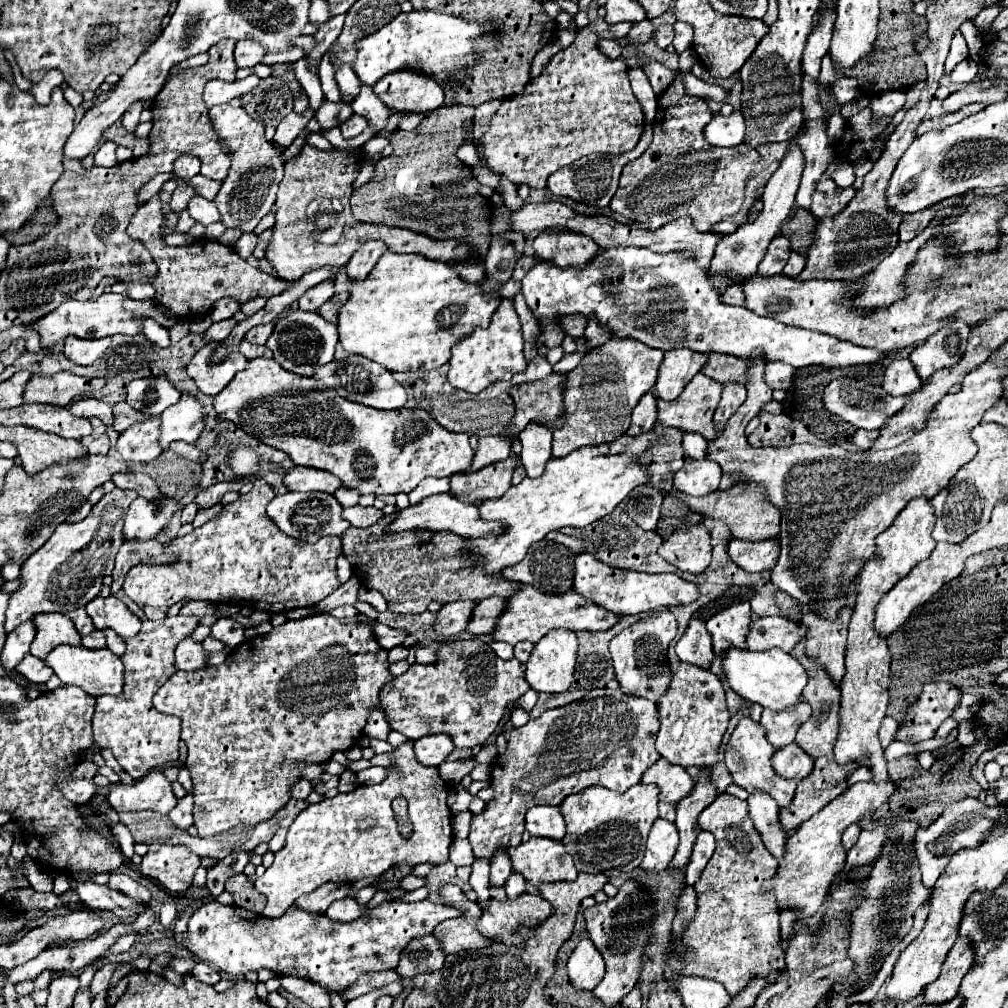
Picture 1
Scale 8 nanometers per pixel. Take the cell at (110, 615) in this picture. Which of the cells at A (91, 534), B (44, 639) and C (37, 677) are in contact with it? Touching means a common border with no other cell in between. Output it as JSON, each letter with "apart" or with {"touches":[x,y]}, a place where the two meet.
{"A":{"touches":[91,599]},"B":"apart","C":"apart"}

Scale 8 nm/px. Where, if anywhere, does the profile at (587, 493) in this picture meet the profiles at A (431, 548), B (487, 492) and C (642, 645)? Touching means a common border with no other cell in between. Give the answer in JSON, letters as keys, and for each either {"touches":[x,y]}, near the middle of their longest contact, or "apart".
{"A":{"touches":[484,574]},"B":{"touches":[495,497]},"C":"apart"}

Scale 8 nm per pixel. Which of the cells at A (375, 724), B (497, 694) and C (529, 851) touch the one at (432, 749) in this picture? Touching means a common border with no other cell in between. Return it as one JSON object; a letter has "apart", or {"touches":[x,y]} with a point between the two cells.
{"A":"apart","B":{"touches":[438,733]},"C":"apart"}

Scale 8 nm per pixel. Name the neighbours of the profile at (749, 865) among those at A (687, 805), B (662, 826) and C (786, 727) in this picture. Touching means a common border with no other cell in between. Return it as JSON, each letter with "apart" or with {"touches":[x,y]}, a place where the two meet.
{"A":{"touches":[702,810]},"B":"apart","C":"apart"}

